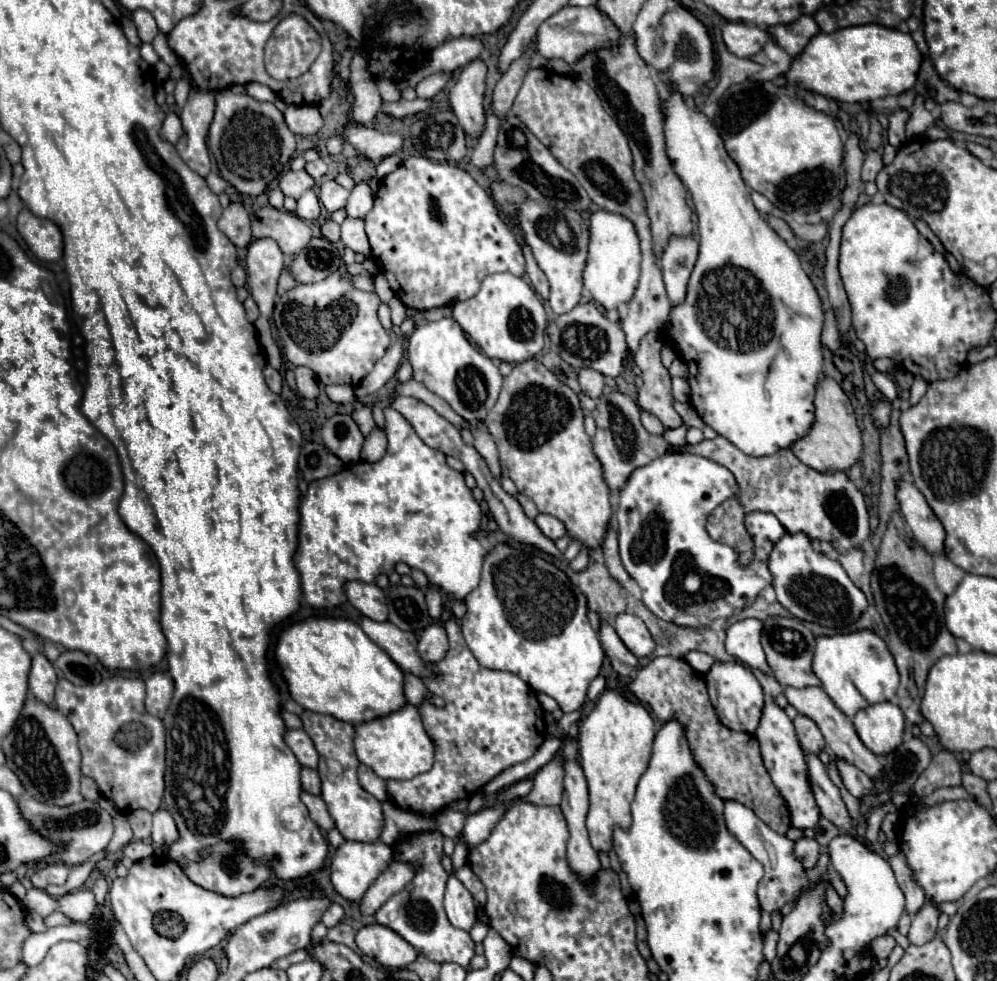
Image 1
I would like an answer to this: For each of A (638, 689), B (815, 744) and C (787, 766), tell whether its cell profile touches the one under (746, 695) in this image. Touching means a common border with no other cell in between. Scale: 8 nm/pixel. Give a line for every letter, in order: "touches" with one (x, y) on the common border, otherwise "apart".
A: touches (717, 714)
B: apart
C: touches (761, 716)

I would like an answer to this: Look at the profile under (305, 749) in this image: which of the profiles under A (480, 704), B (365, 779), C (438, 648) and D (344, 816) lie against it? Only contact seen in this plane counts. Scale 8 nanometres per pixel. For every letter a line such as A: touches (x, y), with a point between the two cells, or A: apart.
A: apart
B: apart
C: apart
D: touches (314, 746)

